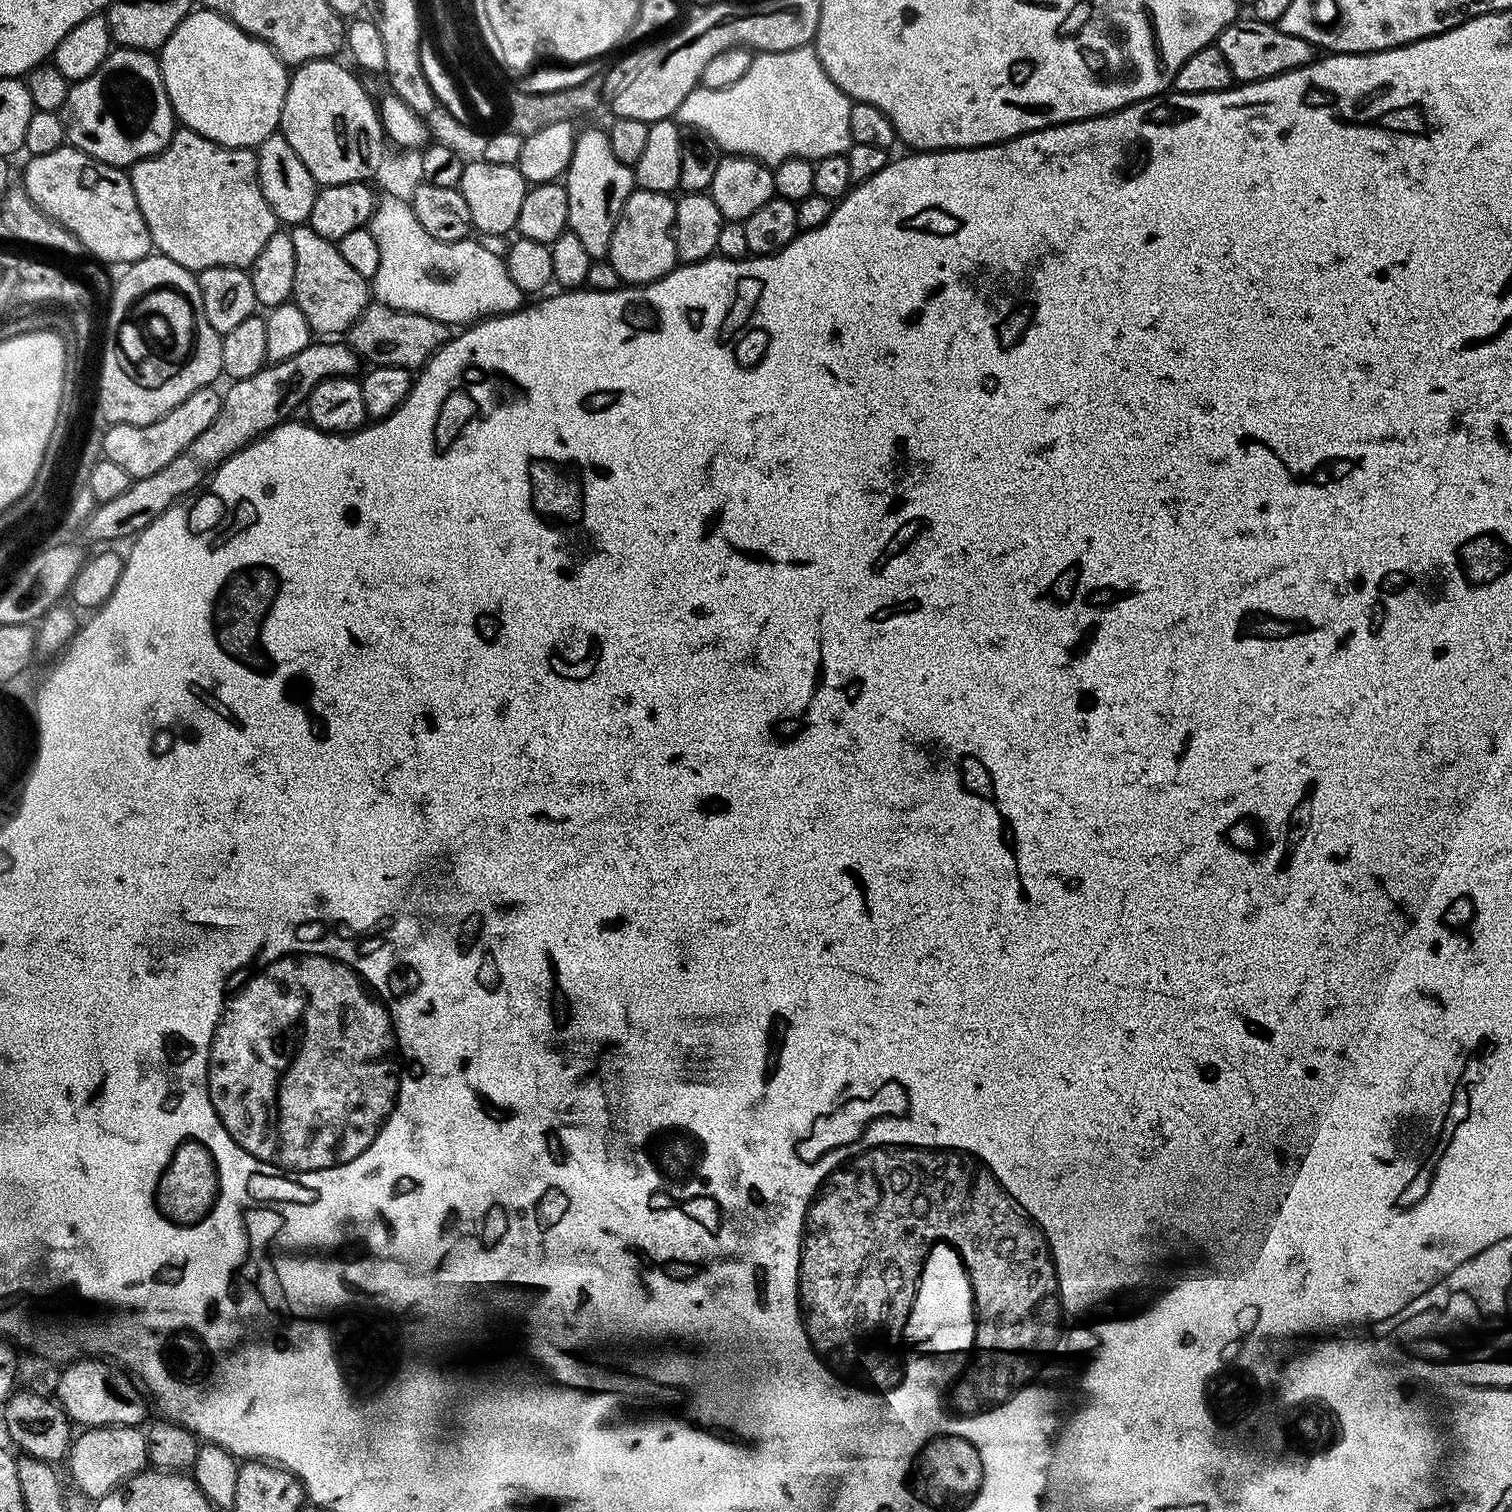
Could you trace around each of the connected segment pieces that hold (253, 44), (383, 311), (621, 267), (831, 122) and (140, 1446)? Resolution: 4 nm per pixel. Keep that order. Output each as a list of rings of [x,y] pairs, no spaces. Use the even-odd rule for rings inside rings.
[[[206,7],[189,12],[178,30],[174,30],[164,47],[159,49],[158,59],[175,119],[191,132],[202,134],[207,140],[227,148],[255,149],[279,129],[290,79],[289,69],[272,47],[242,31],[227,16],[219,16]]]
[[[379,302],[369,303],[367,310],[346,333],[347,345],[361,361],[369,360],[367,363],[372,366],[402,366],[409,370],[423,368],[426,361],[449,339],[449,325],[422,314],[392,309]]]
[[[641,188],[632,192],[616,220],[607,254],[608,263],[610,262],[621,283],[630,286],[649,284],[660,280],[677,267],[677,250],[673,238],[675,213],[675,199],[669,193]]]
[[[815,47],[785,52],[761,52],[753,55],[749,68],[736,82],[724,89],[697,87],[695,127],[706,130],[725,153],[752,156],[764,164],[775,166],[790,158],[813,162],[827,156],[839,156],[853,147],[850,134],[850,110],[853,101],[826,74]]]
[[[110,1425],[108,1427],[85,1427],[73,1439],[66,1457],[68,1472],[72,1475],[72,1484],[84,1496],[89,1496],[89,1501],[95,1502],[103,1498],[107,1492],[112,1492],[138,1473],[149,1467],[147,1458],[147,1438],[139,1427],[130,1425]]]

